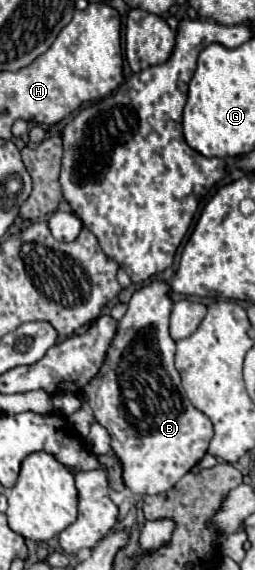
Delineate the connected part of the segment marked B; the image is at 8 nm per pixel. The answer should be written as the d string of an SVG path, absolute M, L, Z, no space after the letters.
M152 281L150 285L136 291L128 303L126 315L118 323L118 331L106 353L104 365L100 367L98 375L80 389L84 401L94 411L96 421L102 427L106 427L106 431L112 437L112 449L124 467L126 487L132 493L140 493L140 495L156 495L174 487L176 481L182 479L206 455L208 445L214 437L212 421L190 403L184 387L164 385L162 391L154 393L152 383L160 383L160 379L180 379L174 367L176 343L168 331L170 309L172 309L172 301L168 297L166 283Z

